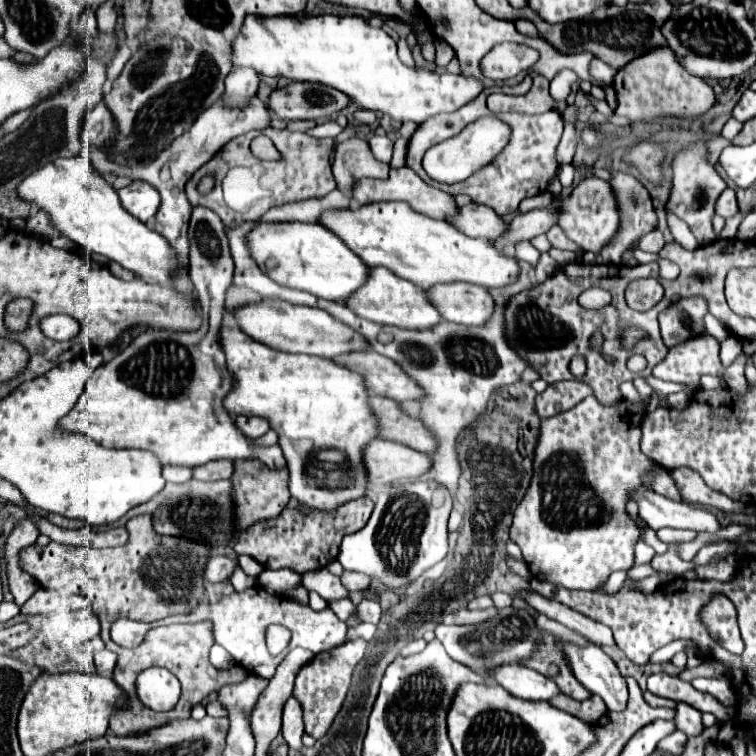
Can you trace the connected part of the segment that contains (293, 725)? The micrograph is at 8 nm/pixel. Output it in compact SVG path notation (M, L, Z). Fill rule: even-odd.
M289 698L283 708L283 728L281 734L289 748L301 750L301 736L303 736L303 718L301 718L301 706L295 698Z

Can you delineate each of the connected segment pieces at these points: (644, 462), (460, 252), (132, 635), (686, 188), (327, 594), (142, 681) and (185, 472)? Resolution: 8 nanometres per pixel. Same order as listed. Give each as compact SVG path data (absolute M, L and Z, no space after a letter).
M589 396L575 408L541 422L533 458L533 478L525 498L515 510L511 524L511 538L519 544L523 560L527 562L533 578L571 590L595 590L613 572L635 566L639 526L625 512L625 504L629 492L641 488L641 476L653 466L639 446L639 426L643 414L643 406L631 404L627 400L607 408L601 406L595 396Z
M375 202L375 204L365 204L357 210L351 210L351 208L335 210L335 212L327 210L321 214L319 222L321 222L321 226L325 226L333 234L337 234L351 252L357 252L357 256L361 256L361 260L365 260L365 264L385 266L385 268L393 270L395 276L409 280L423 290L429 290L433 284L439 284L439 282L455 282L455 280L471 282L471 284L477 284L483 288L503 288L503 286L511 284L519 272L515 260L503 256L497 248L493 248L493 242L481 240L481 238L469 238L469 236L457 232L445 220L435 220L425 214L413 212L409 208L409 204Z
M249 588L245 592L235 592L227 598L223 598L217 604L199 604L193 612L189 614L179 614L179 616L171 616L165 620L157 620L153 624L143 624L143 622L135 622L135 620L117 620L111 628L111 638L115 644L135 650L137 646L143 644L145 634L151 628L163 626L163 624L171 624L171 622L185 622L185 624L193 624L193 622L203 622L209 620L213 624L213 640L215 644L223 646L233 660L243 666L249 672L255 672L261 678L273 678L273 672L279 666L281 658L275 658L269 654L267 644L265 644L265 628L269 624L281 624L287 626L293 632L293 648L307 648L313 654L319 652L327 652L333 650L337 646L341 646L345 642L345 632L347 632L347 624L341 622L331 608L325 608L321 612L311 610L307 604L301 604L297 600L285 598L285 596L273 596L269 592L265 592L263 588Z
M697 140L689 146L685 146L683 150L679 150L671 162L673 166L673 192L671 198L667 202L667 212L677 214L683 222L689 224L691 232L695 234L699 246L711 244L717 240L715 232L713 232L713 216L715 216L715 202L719 198L719 194L727 188L725 180L717 174L715 166L709 164L707 160L707 142L705 140Z
M321 568L317 572L307 572L303 576L303 586L307 590L319 592L323 600L339 600L339 598L351 598L351 592L341 584L337 576L333 576L327 568Z
M147 668L137 676L137 696L151 710L171 710L181 694L179 680L165 668Z
M163 466L163 478L167 482L187 482L191 478L191 468L185 468L185 466Z

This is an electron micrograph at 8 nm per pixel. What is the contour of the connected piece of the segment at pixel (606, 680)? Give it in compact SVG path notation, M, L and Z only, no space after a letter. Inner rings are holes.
M563 644L565 656L569 656L569 664L573 674L585 688L593 694L599 694L607 706L607 710L623 712L627 708L627 684L625 678L619 674L615 662L599 648L599 646L585 646L573 648L573 644Z

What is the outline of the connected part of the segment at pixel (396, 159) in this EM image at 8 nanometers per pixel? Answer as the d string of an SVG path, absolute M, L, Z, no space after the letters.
M399 138L395 142L395 152L393 152L393 160L391 160L391 166L399 168L405 164L405 154L407 154L407 140L405 138Z

